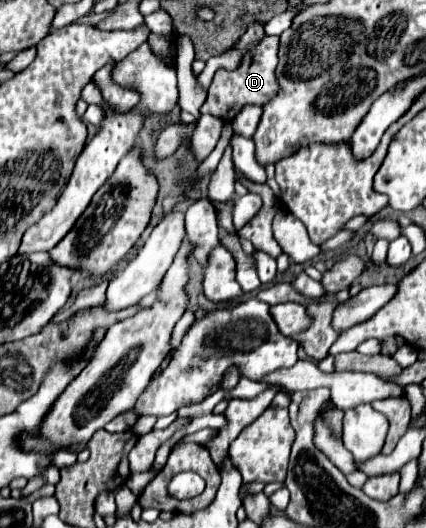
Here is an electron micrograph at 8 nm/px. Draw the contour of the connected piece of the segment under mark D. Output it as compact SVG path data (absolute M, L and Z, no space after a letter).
M257 21L251 23L247 27L247 31L241 35L241 39L235 43L237 49L247 49L251 43L255 43L249 51L243 53L243 59L239 63L237 69L227 71L227 69L217 69L213 83L209 87L209 95L205 99L205 103L201 105L199 113L201 115L213 115L219 119L227 119L233 121L237 117L237 113L241 113L241 109L245 105L261 105L265 107L273 97L277 97L279 93L279 81L277 81L277 63L279 63L279 37L271 37L265 33L265 23Z

